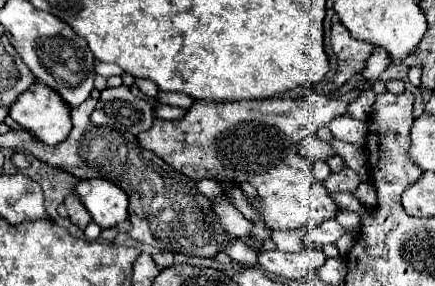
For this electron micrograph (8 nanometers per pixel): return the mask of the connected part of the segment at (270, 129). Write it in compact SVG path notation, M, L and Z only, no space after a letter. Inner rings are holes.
M359 91L345 97L327 97L319 93L311 93L299 99L263 99L263 101L233 101L233 103L219 103L219 101L195 101L181 119L163 121L157 119L155 125L141 133L137 139L141 147L153 151L165 163L173 165L177 171L187 173L191 179L213 179L225 181L231 185L249 183L257 189L261 207L259 213L269 229L305 229L311 223L323 223L337 215L335 203L327 195L323 183L313 181L313 161L299 153L299 143L307 137L313 137L319 127L329 125L331 119L345 115L349 103L355 101Z

